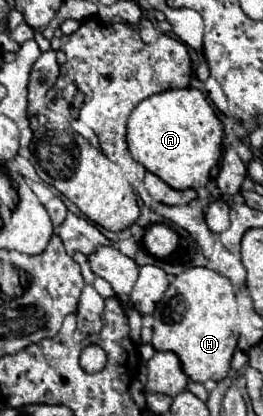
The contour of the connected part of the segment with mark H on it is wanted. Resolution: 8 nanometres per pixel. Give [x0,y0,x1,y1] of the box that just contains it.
[151,267,237,383]

